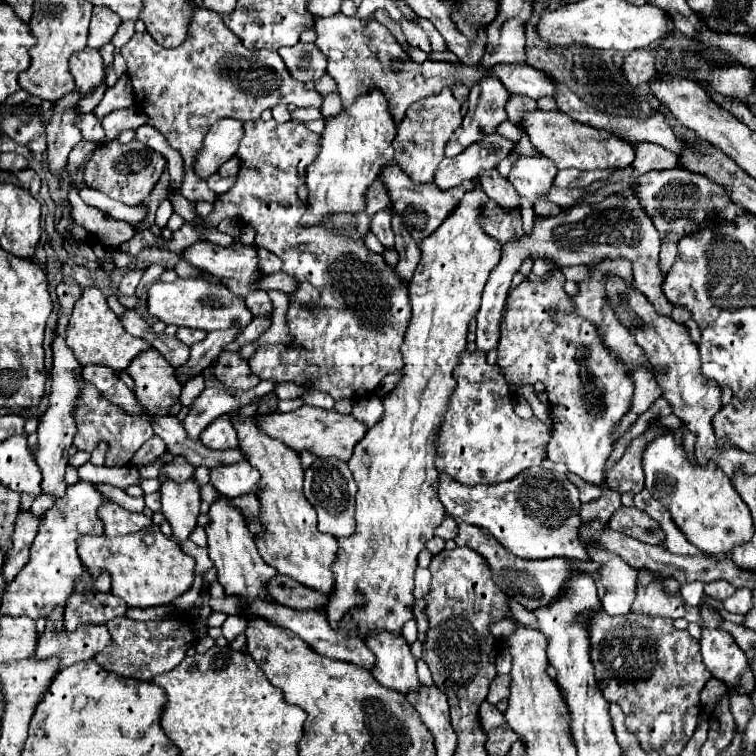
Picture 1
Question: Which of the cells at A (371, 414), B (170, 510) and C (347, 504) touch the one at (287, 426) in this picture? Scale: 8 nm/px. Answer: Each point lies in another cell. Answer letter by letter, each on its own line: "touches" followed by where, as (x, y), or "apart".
A: touches (360, 419)
B: apart
C: touches (332, 456)

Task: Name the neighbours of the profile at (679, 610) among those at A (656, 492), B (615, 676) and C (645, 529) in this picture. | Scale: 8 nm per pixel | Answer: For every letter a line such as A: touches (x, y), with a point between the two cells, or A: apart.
A: apart
B: touches (652, 616)
C: apart

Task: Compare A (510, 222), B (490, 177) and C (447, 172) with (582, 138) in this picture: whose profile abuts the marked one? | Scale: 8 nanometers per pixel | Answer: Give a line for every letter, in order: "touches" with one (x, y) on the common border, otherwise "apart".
A: apart
B: apart
C: apart

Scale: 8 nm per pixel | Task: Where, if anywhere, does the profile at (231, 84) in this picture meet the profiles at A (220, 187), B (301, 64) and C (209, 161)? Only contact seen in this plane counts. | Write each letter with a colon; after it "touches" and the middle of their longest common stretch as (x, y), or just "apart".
A: touches (211, 188)
B: touches (285, 64)
C: touches (202, 141)

